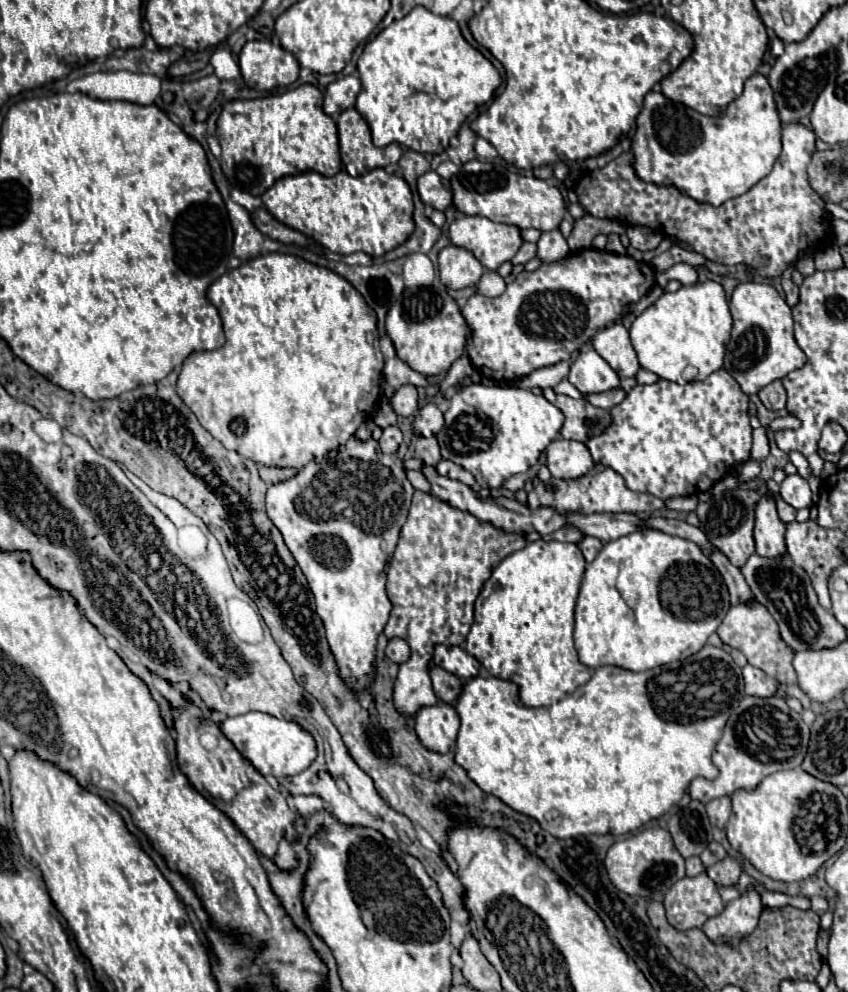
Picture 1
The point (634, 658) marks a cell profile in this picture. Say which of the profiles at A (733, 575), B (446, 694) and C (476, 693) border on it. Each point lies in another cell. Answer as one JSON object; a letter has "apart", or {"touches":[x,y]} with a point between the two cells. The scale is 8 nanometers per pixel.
{"A":{"touches":[721,576]},"B":"apart","C":{"touches":[652,668]}}

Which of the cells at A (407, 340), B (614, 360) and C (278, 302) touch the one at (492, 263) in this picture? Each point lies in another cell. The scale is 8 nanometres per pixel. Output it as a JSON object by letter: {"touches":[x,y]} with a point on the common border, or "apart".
{"A":"apart","B":"apart","C":"apart"}

